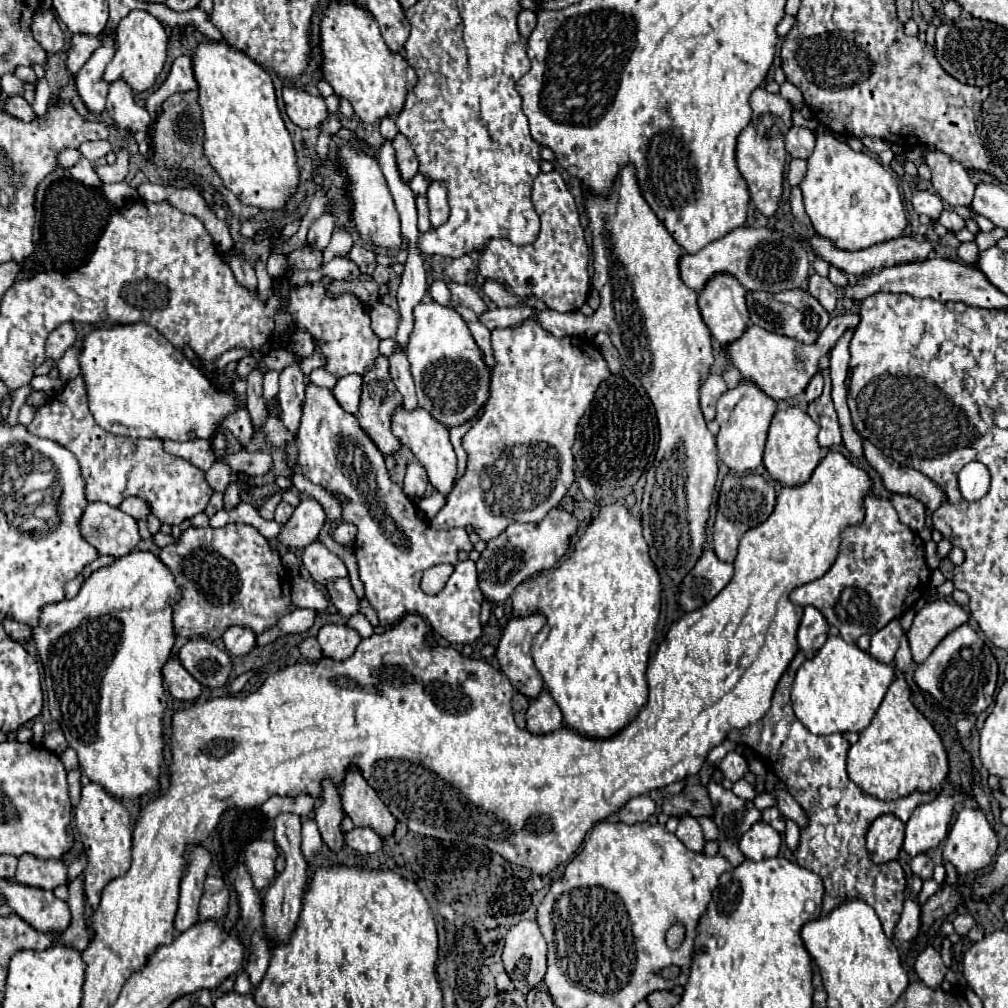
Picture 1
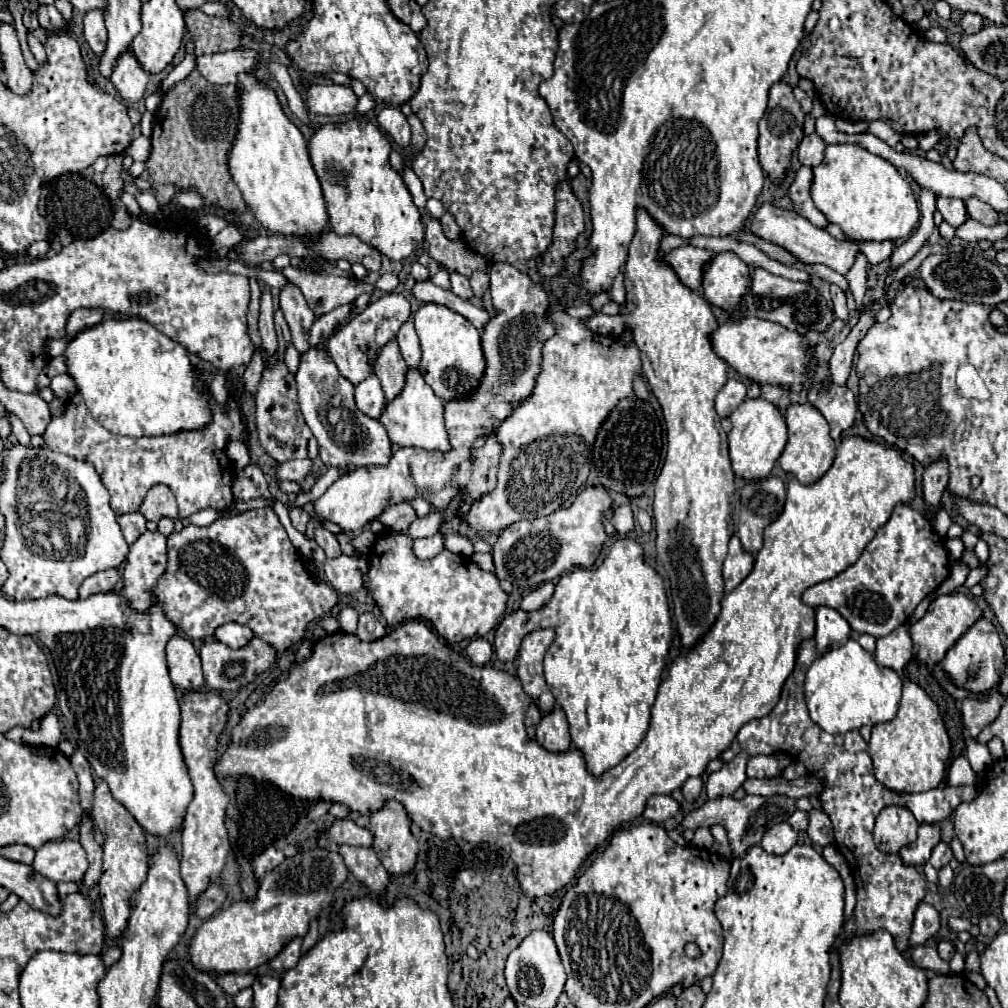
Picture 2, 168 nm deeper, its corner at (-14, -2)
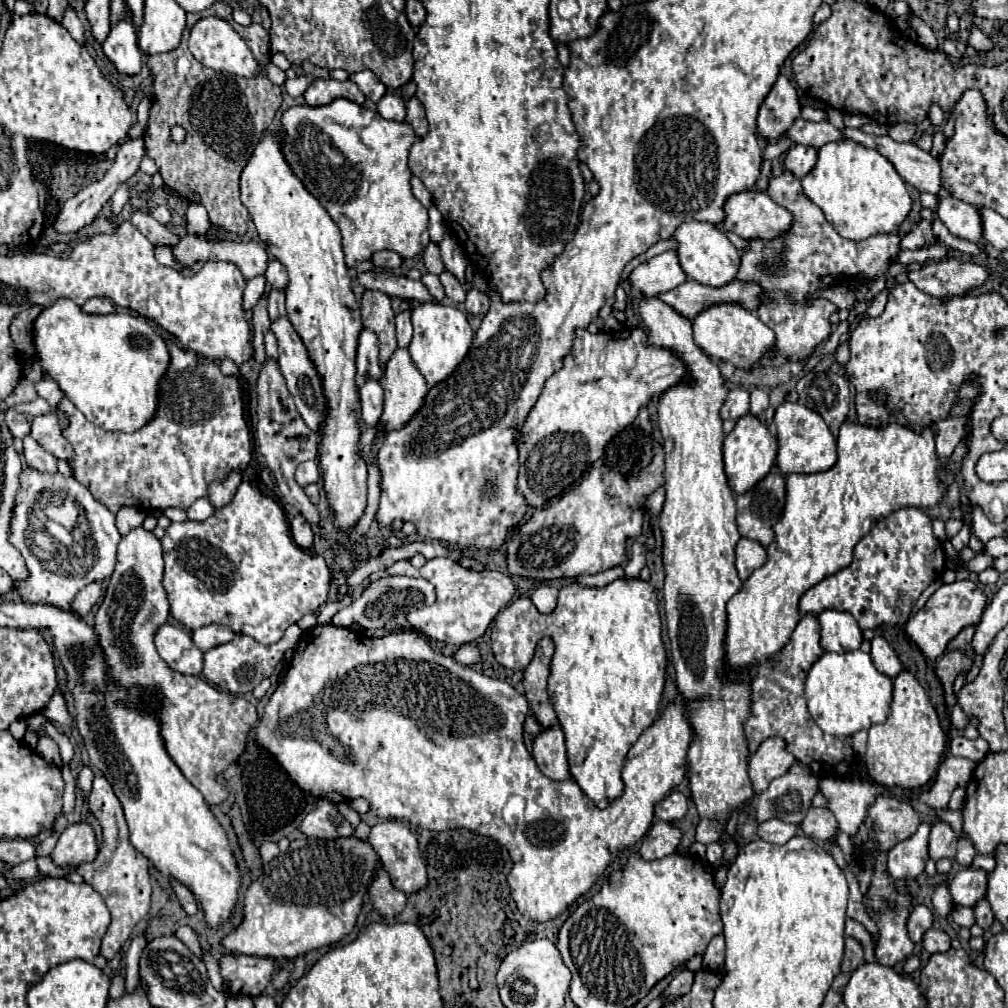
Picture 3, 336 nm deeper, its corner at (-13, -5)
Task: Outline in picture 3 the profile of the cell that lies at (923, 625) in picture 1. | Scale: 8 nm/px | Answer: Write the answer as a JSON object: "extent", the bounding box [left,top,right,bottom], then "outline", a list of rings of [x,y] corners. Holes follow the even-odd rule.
{"extent":[905,580,985,662],"outline":[[[957,580],[953,584],[943,584],[921,608],[915,616],[909,618],[905,624],[907,634],[911,640],[921,648],[927,660],[935,662],[947,648],[947,644],[967,626],[973,626],[981,620],[981,614],[985,610],[985,596],[983,592],[969,580]]]}

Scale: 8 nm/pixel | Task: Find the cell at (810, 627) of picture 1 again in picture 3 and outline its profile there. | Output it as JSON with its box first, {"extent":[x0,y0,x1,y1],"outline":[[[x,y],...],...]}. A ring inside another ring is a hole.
{"extent":[817,610,861,652],"outline":[[[823,610],[817,614],[821,648],[825,652],[849,652],[861,646],[861,628],[849,612]]]}

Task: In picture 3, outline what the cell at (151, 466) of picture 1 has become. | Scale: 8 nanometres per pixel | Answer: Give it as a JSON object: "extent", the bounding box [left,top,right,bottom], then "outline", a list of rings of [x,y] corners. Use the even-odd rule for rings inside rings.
{"extent":[59,342,253,512],"outline":[[[169,342],[171,366],[161,382],[159,392],[159,410],[157,416],[139,432],[107,432],[91,424],[69,398],[63,398],[59,408],[69,416],[69,426],[63,430],[63,436],[75,450],[75,456],[69,460],[73,476],[85,484],[91,494],[103,502],[111,512],[119,512],[125,506],[135,506],[145,512],[181,508],[187,510],[197,498],[207,496],[213,482],[223,482],[227,476],[239,468],[247,466],[251,460],[253,444],[251,434],[243,416],[241,402],[241,384],[235,376],[223,376],[215,362],[187,352],[177,344]]]}

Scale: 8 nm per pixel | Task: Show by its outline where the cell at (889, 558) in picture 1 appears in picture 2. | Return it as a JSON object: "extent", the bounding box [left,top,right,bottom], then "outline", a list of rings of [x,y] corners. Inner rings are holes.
{"extent":[802,503,950,637],"outline":[[[900,503],[888,523],[878,529],[860,559],[834,579],[812,585],[802,601],[810,607],[828,605],[836,609],[854,631],[884,637],[906,623],[916,605],[950,575],[950,561],[942,537],[932,529],[926,515]]]}

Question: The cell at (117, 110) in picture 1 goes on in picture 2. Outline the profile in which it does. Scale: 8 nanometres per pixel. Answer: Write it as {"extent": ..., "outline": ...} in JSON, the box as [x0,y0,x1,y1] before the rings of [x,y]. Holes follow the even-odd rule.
{"extent":[112,51,148,103],"outline":[[[124,51],[112,71],[112,83],[116,85],[118,93],[122,95],[124,101],[136,103],[138,99],[144,97],[146,83],[148,83],[148,73],[140,67],[138,59],[132,55],[132,51]]]}

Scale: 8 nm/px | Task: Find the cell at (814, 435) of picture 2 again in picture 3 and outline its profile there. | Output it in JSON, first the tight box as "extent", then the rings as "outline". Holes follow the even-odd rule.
{"extent":[775,402,837,474],"outline":[[[783,402],[775,412],[775,426],[777,426],[777,440],[779,440],[779,452],[777,452],[777,466],[783,474],[817,474],[829,470],[837,460],[837,446],[835,438],[829,432],[823,418],[803,406],[793,402]]]}

